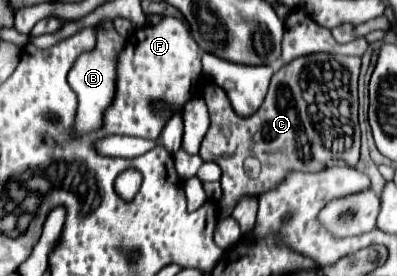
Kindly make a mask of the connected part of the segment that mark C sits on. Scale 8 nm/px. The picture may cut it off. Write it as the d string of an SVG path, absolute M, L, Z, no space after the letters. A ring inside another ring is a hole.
M321 52L295 58L273 74L263 106L249 118L239 118L235 114L227 94L217 84L209 80L199 84L211 116L211 126L201 142L201 158L219 164L223 170L223 216L231 214L241 196L259 196L263 190L275 188L291 170L317 172L331 164L355 166L359 162L359 66L359 56L333 56ZM249 156L261 162L261 172L257 178L249 178L243 170L243 162Z

